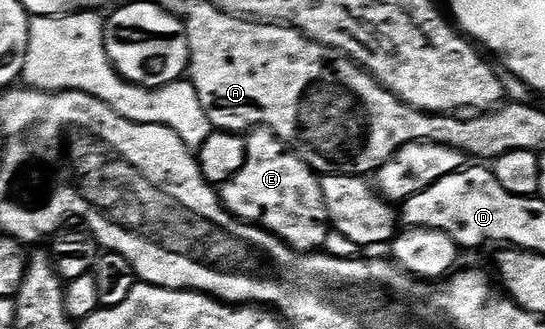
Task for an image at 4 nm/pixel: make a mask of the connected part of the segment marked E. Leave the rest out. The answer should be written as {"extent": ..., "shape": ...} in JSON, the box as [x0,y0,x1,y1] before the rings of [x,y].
{"extent":[219,129,330,251],"shape":[[[256,129],[247,136],[246,159],[234,178],[219,188],[220,200],[229,213],[277,235],[295,251],[321,250],[330,230],[320,188],[321,176],[273,131]]]}

